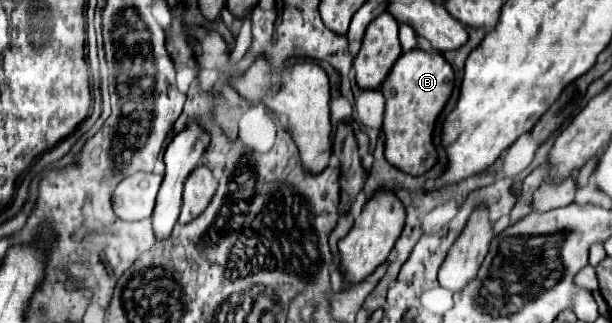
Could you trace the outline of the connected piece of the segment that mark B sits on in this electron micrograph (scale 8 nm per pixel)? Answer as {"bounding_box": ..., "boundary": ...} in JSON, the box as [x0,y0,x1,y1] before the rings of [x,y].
{"bounding_box":[382,48,454,176],"boundary":[[[412,48],[396,60],[390,74],[382,82],[382,94],[386,98],[384,124],[382,124],[382,132],[386,136],[384,154],[392,166],[402,168],[412,176],[420,176],[436,164],[432,130],[438,114],[442,112],[444,104],[452,94],[452,88],[454,88],[454,72],[442,54],[434,54],[422,48]]]}

